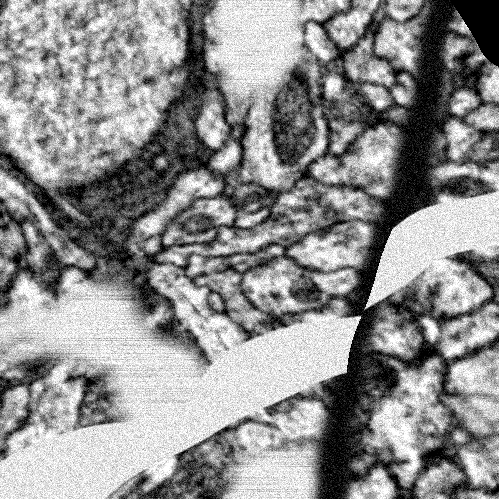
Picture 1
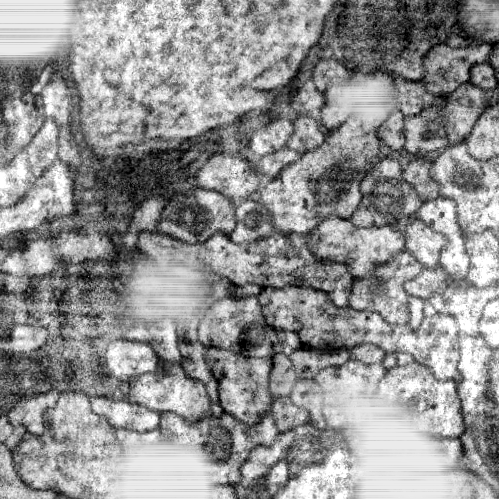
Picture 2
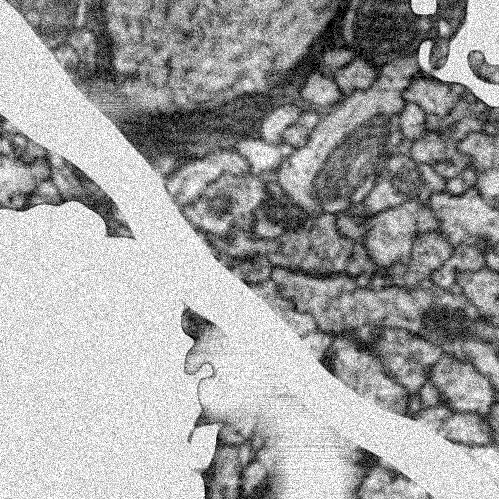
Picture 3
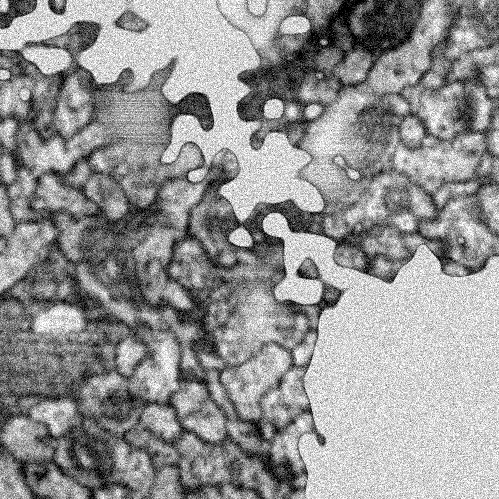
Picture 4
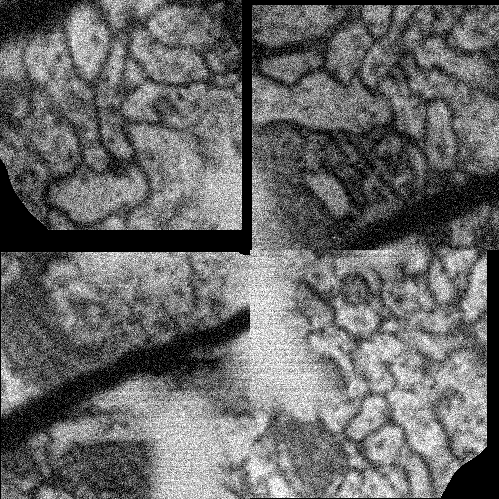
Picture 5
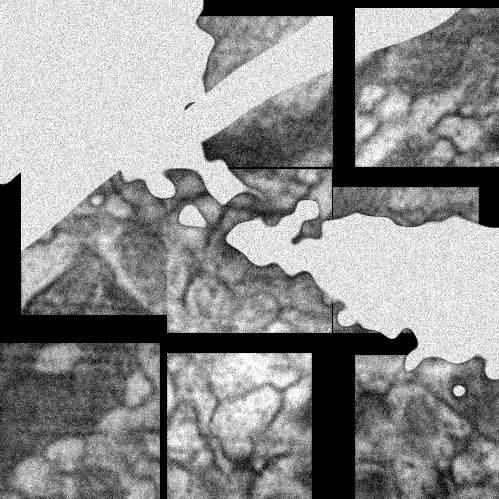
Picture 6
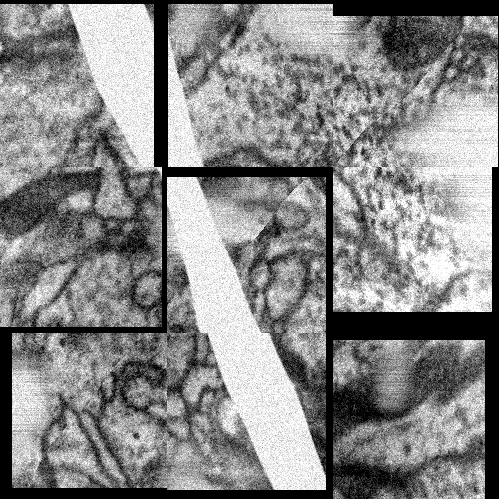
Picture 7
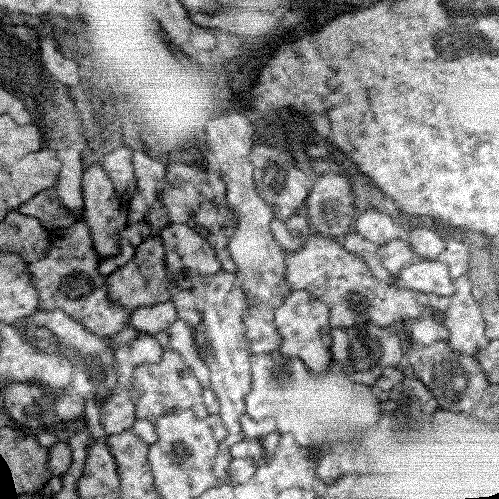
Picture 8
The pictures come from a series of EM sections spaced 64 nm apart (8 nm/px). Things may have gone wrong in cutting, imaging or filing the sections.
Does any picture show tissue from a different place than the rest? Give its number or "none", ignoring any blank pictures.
7

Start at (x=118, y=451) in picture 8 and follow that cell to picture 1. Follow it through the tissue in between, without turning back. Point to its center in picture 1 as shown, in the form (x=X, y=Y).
(x=461, y=336)

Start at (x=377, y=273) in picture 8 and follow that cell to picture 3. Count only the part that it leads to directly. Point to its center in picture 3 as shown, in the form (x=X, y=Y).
(x=263, y=157)

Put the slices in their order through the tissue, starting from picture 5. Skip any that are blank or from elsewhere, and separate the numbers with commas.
5, 4, 6, 3, 1, 2, 8

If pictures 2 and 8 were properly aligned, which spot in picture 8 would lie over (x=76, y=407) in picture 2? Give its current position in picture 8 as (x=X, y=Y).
(x=23, y=147)

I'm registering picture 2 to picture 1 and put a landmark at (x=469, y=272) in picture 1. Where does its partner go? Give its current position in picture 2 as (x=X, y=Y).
(x=461, y=407)

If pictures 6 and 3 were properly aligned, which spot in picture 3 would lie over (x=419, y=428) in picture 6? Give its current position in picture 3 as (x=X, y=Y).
(x=389, y=360)

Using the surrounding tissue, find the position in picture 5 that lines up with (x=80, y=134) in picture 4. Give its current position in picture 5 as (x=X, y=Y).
(x=456, y=53)

